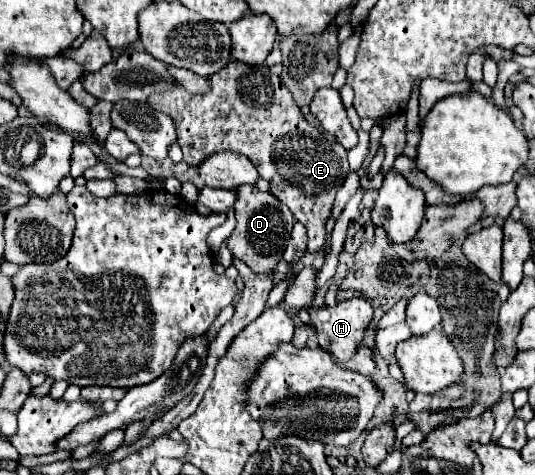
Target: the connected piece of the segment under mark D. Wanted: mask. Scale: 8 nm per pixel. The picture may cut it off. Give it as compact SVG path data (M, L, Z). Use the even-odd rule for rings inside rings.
M243 184L237 188L235 216L237 226L227 238L233 256L243 260L257 274L273 272L275 264L283 258L283 250L291 238L291 230L295 224L291 210L285 204L281 204L271 192L261 192L251 184Z

